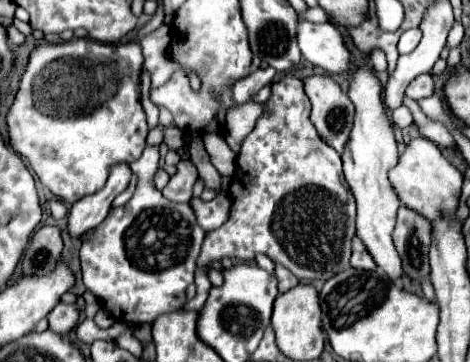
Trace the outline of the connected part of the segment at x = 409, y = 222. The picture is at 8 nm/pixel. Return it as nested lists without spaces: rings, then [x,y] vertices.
[[[400,205],[394,229],[394,245],[408,277],[424,279],[430,275],[428,251],[432,245],[432,223],[426,221],[426,217],[406,209],[406,205]]]

